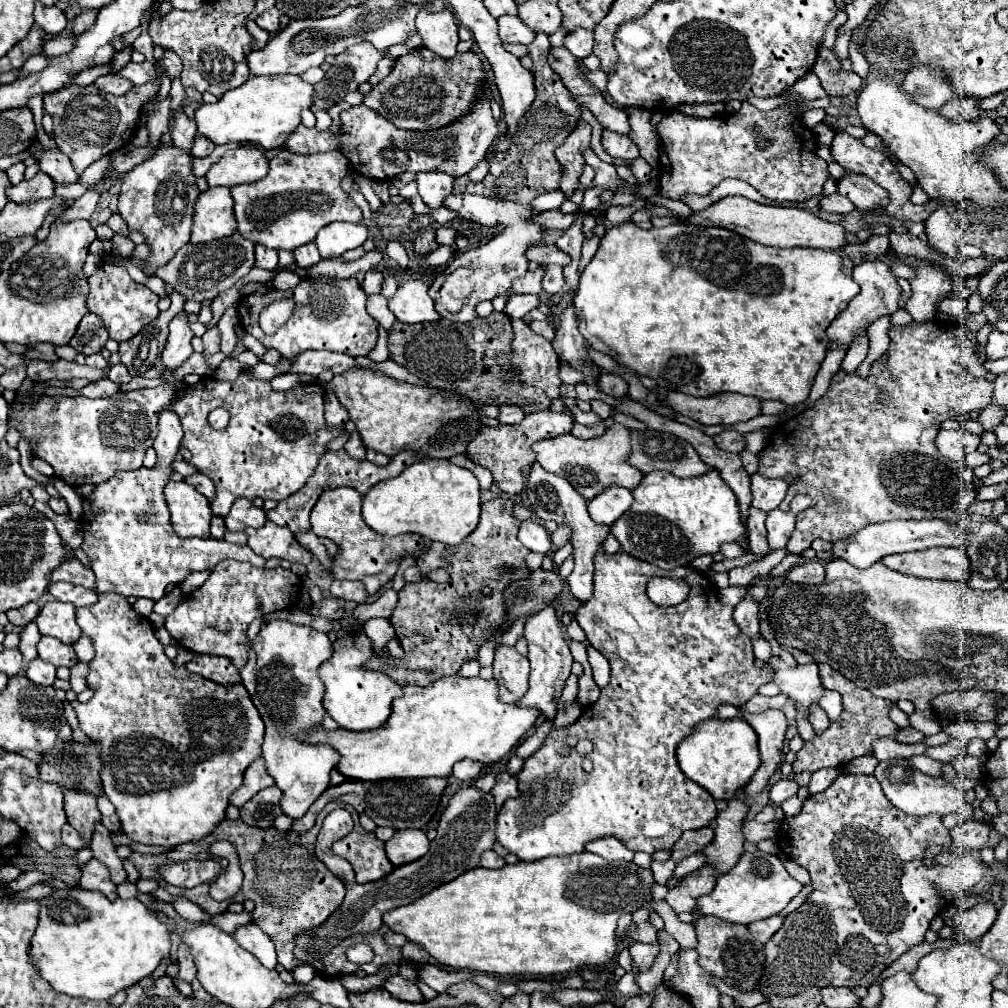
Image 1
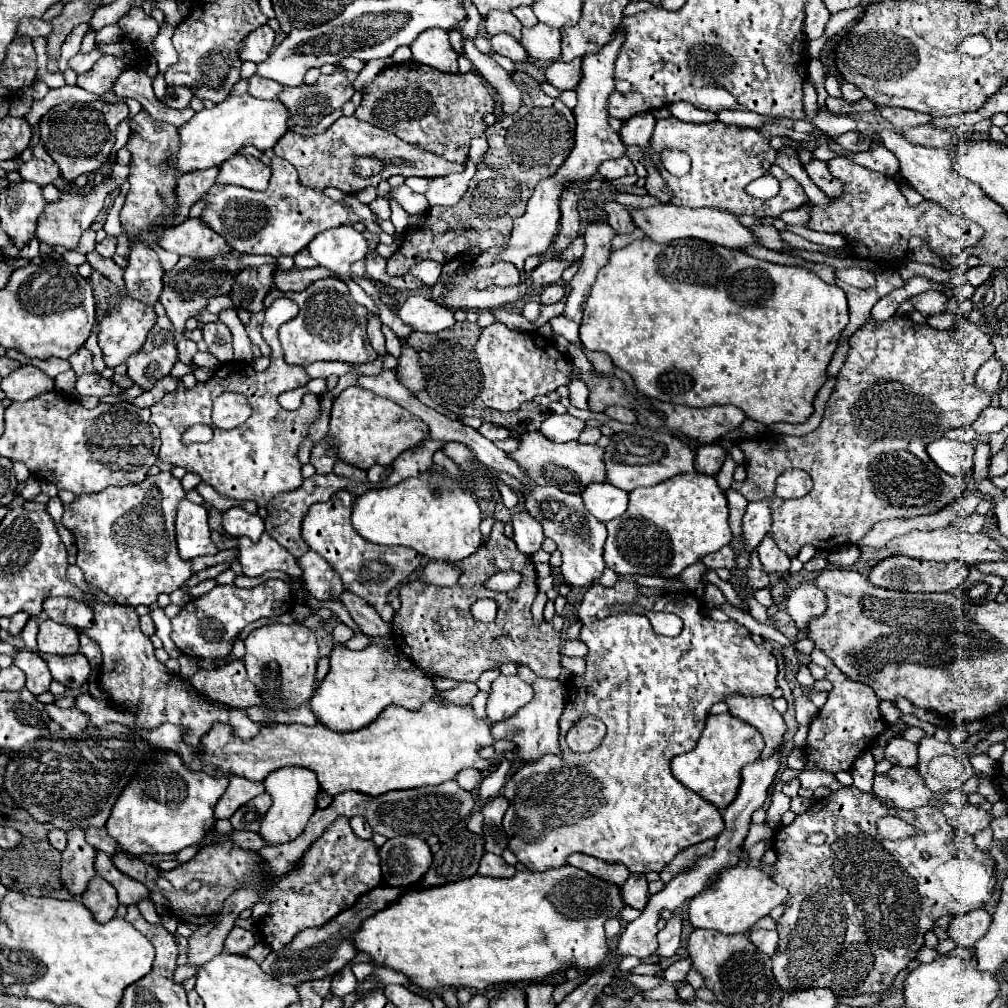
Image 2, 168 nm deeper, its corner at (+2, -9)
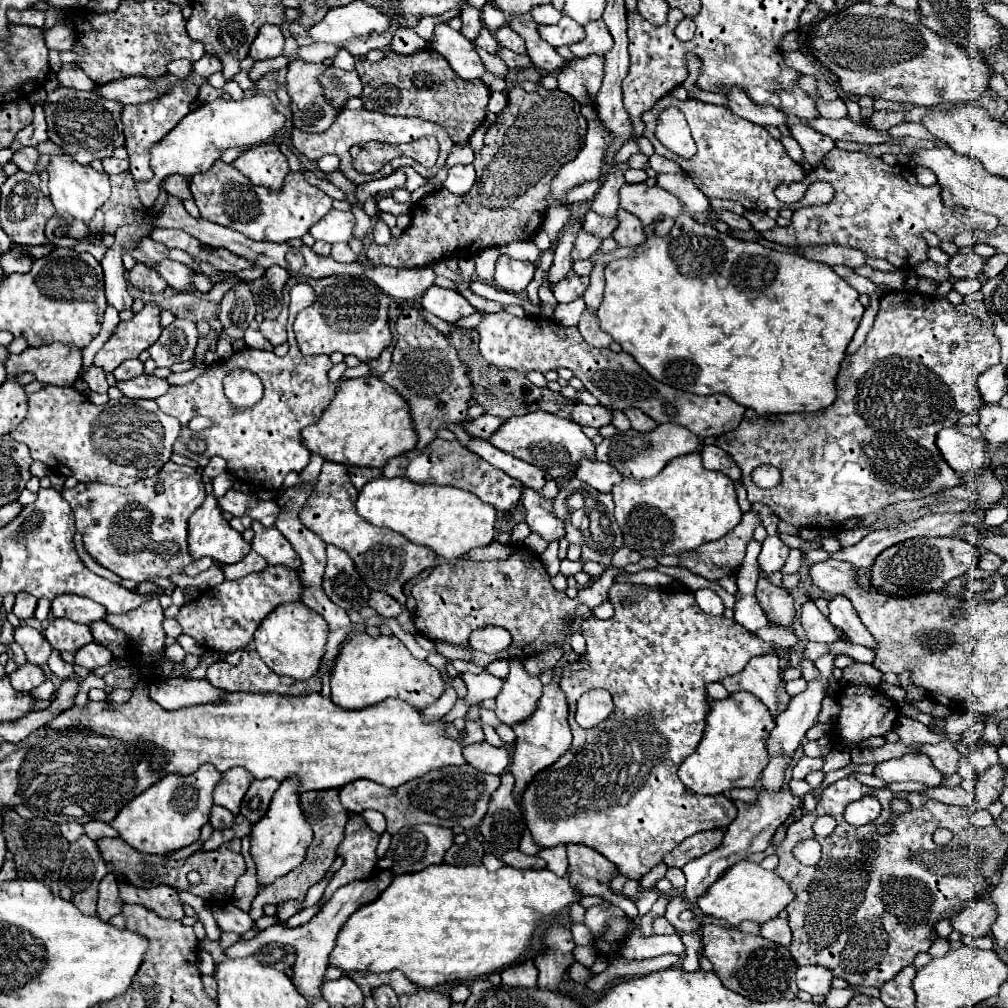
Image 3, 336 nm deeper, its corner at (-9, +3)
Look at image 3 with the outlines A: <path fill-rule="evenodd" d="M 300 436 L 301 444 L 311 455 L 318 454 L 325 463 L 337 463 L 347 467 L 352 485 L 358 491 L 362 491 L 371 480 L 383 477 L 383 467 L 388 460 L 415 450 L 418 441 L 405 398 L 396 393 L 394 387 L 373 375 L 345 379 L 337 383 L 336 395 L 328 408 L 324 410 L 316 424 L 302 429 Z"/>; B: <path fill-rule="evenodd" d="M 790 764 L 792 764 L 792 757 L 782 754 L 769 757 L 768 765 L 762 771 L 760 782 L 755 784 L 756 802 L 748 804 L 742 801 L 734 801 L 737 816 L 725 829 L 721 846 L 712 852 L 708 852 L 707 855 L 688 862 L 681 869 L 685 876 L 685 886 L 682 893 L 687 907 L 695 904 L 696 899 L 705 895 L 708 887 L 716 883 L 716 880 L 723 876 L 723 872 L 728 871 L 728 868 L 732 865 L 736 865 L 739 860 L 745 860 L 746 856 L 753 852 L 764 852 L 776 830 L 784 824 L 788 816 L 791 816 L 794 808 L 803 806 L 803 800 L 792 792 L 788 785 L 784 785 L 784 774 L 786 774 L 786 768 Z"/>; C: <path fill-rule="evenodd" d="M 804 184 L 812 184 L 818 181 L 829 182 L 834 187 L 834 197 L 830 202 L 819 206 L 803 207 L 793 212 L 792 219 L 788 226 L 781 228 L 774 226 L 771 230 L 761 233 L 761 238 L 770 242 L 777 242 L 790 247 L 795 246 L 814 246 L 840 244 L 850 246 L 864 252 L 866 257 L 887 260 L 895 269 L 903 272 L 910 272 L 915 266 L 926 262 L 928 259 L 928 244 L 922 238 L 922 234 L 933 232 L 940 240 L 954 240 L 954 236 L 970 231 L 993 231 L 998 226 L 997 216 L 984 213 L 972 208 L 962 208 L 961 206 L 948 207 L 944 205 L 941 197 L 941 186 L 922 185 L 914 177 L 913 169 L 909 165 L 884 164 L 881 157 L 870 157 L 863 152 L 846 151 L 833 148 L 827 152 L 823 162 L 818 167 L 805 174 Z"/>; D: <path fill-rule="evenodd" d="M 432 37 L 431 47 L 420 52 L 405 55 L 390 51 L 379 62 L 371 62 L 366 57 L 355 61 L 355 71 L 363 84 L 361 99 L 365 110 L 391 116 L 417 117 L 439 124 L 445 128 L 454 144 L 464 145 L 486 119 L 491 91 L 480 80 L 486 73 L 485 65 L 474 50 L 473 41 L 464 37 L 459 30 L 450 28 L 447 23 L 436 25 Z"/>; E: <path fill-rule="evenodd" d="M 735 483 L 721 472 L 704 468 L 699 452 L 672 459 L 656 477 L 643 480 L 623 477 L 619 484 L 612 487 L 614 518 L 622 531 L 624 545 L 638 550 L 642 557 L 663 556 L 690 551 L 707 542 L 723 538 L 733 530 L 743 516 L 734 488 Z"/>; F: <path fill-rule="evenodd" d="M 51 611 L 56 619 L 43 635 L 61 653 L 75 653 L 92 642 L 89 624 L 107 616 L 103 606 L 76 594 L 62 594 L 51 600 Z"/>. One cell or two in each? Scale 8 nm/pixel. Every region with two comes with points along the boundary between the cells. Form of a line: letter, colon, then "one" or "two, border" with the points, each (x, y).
A: two, border (347, 467), (379, 467), (382, 469)
B: two, border (760, 782), (773, 790), (785, 785)
C: one
D: two, border (430, 48), (435, 49), (458, 76), (463, 79), (479, 79)
E: one
F: two, border (56, 619), (58, 617), (65, 617), (88, 625)

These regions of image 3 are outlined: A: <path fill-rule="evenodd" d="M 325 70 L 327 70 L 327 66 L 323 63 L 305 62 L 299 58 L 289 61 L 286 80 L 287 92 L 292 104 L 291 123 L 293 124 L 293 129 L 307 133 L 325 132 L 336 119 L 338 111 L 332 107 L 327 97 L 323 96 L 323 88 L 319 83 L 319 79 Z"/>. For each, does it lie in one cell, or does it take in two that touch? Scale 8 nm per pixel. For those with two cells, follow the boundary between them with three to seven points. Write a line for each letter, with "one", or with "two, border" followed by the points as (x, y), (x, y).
A: one

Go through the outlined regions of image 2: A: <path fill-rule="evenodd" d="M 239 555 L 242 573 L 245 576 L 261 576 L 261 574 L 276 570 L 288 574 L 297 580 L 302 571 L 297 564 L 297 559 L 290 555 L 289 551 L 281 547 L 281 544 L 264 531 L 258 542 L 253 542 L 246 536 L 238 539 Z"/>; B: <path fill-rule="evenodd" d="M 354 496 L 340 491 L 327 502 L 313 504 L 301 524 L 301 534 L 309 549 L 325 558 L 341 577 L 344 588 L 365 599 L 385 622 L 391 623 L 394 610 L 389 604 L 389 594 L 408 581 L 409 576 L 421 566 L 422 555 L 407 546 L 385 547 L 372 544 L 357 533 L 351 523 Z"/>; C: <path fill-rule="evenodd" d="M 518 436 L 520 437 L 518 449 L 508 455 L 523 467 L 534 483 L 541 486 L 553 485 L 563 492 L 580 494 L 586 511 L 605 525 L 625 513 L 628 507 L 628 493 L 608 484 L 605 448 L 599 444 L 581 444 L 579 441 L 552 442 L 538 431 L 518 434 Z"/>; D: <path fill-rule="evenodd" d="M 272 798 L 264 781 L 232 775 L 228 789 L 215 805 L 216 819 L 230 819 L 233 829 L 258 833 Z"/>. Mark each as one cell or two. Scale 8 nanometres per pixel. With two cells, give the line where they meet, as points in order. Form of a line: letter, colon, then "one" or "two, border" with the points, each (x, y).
A: one
B: one
C: two, border (607, 483), (593, 482), (580, 494)
D: two, border (265, 792), (249, 799), (230, 818)

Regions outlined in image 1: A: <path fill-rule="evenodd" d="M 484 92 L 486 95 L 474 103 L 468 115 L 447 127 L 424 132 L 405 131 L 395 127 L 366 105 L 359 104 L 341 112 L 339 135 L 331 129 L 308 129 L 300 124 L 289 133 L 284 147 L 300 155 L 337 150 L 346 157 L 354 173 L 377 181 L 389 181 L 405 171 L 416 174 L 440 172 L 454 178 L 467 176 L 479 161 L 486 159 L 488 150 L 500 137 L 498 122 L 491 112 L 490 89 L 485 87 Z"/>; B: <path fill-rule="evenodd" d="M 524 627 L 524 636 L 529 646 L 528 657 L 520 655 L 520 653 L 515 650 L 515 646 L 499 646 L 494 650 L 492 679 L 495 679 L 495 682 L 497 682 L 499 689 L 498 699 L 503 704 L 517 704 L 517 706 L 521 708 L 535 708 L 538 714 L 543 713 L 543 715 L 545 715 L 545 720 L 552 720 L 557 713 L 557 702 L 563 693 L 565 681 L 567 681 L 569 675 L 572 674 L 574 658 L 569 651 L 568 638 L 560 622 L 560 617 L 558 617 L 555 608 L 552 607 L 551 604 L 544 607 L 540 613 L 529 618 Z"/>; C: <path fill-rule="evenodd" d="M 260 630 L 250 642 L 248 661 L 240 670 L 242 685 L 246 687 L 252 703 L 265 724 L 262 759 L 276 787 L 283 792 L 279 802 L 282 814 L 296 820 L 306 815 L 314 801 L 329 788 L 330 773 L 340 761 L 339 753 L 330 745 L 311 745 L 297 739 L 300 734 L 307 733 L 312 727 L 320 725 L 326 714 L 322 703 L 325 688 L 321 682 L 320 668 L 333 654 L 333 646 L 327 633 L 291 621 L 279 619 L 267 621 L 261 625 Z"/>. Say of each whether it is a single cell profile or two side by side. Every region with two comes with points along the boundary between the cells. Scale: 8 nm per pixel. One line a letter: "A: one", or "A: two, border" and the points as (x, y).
A: one
B: two, border (528, 657), (528, 689), (515, 703)
C: one

